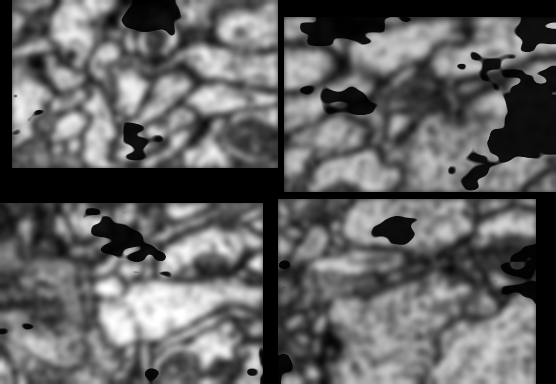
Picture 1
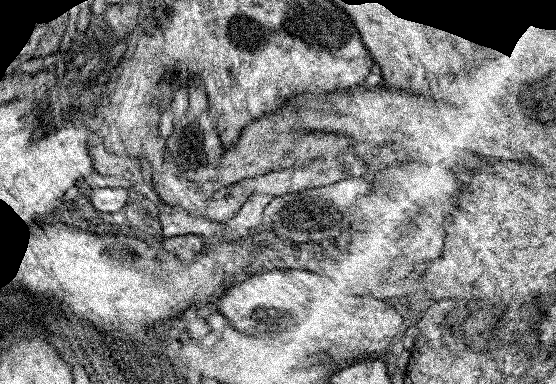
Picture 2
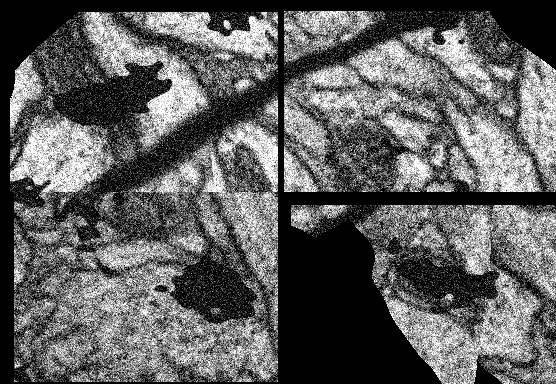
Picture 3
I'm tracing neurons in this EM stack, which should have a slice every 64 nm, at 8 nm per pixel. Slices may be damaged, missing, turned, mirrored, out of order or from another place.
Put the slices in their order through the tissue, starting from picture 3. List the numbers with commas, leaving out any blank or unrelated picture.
3, 2, 1

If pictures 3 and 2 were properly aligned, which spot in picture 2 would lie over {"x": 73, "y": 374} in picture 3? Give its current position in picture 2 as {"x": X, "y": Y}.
{"x": 496, "y": 329}

